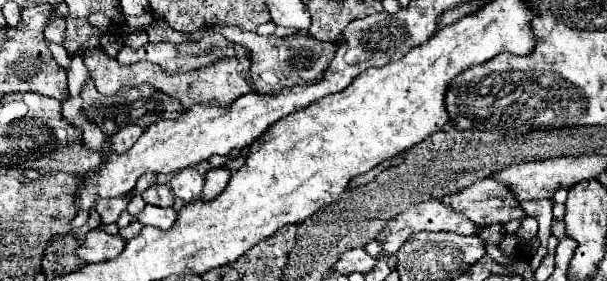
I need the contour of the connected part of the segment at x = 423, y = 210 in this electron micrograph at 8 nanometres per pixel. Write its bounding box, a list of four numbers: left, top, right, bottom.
[377,199,483,253]

